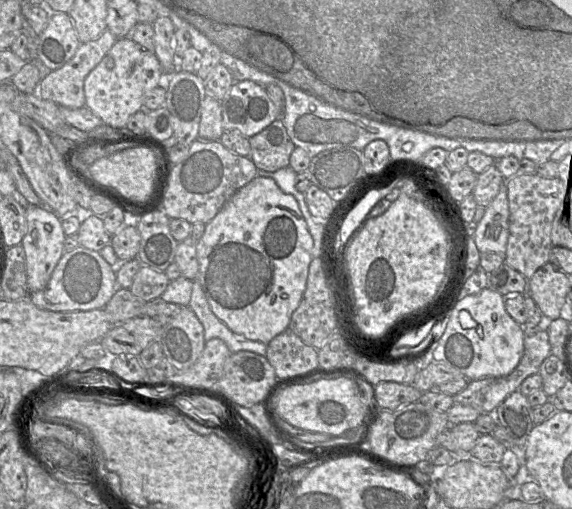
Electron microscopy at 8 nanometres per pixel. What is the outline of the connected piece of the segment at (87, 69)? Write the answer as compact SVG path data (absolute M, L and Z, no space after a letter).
M106 29L98 38L86 43L81 43L74 56L62 67L52 71L44 70L44 76L37 87L37 95L45 100L56 103L60 107L84 107L85 78L99 64L117 40L117 37L111 31Z

